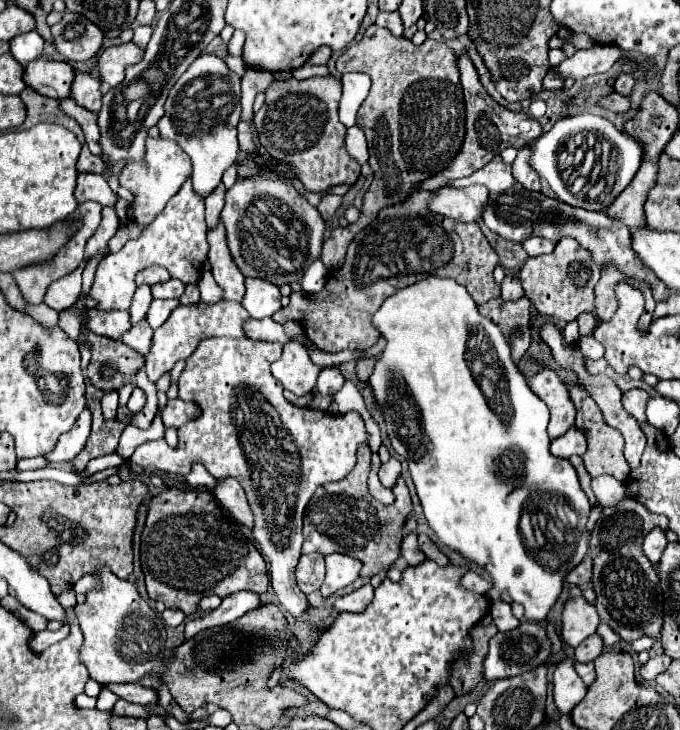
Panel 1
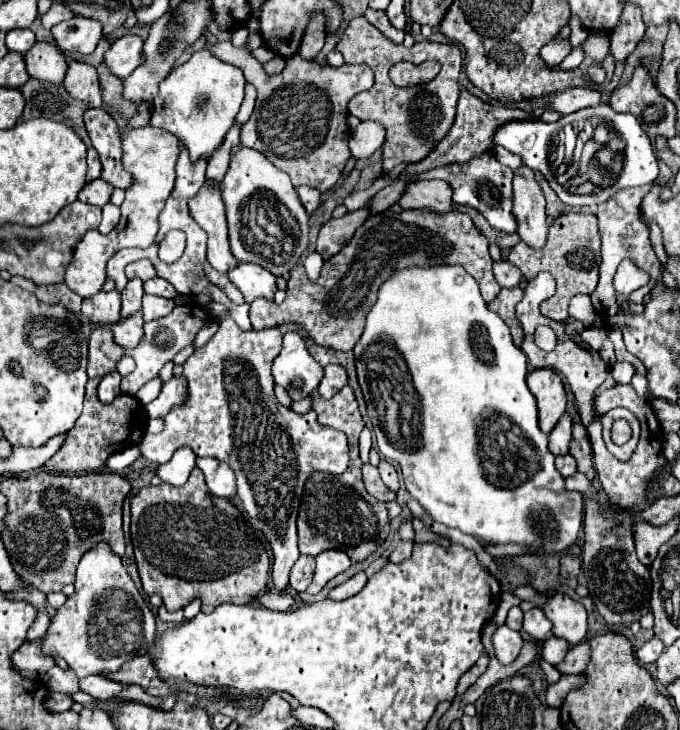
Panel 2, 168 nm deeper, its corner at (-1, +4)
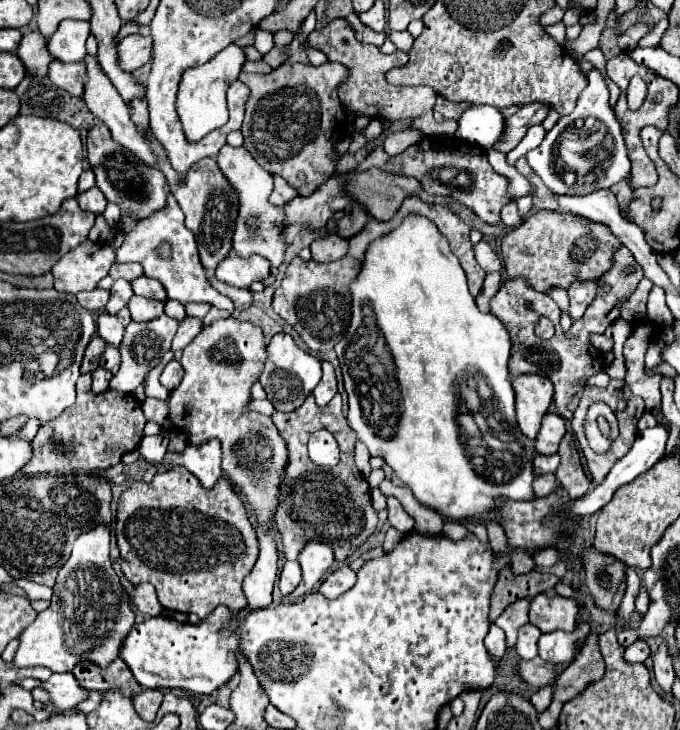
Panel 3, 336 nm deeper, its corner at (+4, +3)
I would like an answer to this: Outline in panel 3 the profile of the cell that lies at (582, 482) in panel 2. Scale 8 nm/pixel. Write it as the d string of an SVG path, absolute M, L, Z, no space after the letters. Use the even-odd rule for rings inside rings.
M541 475L533 481L533 489L535 489L537 497L547 497L549 493L559 489L559 481L555 475Z

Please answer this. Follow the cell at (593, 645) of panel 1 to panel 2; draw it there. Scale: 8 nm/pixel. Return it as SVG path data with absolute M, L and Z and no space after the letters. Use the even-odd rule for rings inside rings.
M580 642L574 648L570 648L570 652L560 664L556 664L556 670L560 674L582 674L588 664L588 658L590 658L588 642Z

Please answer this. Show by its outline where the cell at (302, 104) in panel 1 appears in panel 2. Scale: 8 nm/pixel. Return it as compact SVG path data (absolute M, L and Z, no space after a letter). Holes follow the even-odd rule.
M220 40L214 46L210 46L206 42L204 48L208 48L208 52L212 52L212 56L216 56L218 60L242 68L246 82L250 82L258 90L254 112L240 130L240 144L262 152L276 168L284 170L290 176L294 186L306 184L320 192L330 190L336 184L336 180L340 178L346 160L352 156L348 150L350 128L346 124L346 118L348 118L346 106L348 106L350 98L354 98L362 90L368 90L374 84L372 70L364 64L342 64L338 68L332 68L328 64L320 66L316 60L304 60L298 52L294 52L292 56L286 58L286 66L280 74L268 76L262 68L262 64L246 48L236 48L236 46L232 46L232 42L220 42Z

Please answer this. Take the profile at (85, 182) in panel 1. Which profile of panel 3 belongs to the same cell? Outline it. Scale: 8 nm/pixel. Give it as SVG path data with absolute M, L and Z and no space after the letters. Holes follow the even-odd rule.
M91 187L89 191L77 195L77 203L79 203L79 207L83 211L89 211L89 213L99 215L99 213L103 213L103 209L107 205L107 199L103 197L103 193L97 187Z

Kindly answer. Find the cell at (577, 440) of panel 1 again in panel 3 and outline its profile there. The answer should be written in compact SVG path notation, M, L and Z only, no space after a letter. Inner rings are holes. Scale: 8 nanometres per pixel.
M547 413L543 417L543 425L537 435L537 445L535 445L537 453L543 453L543 455L557 453L559 441L563 439L565 433L567 433L567 427L565 427L563 417L555 415L555 413Z

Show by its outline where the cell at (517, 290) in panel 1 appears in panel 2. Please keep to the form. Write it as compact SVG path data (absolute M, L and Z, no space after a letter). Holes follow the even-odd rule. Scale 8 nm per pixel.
M496 260L492 266L492 272L494 272L494 278L500 284L500 288L514 288L522 280L522 272L508 260Z

